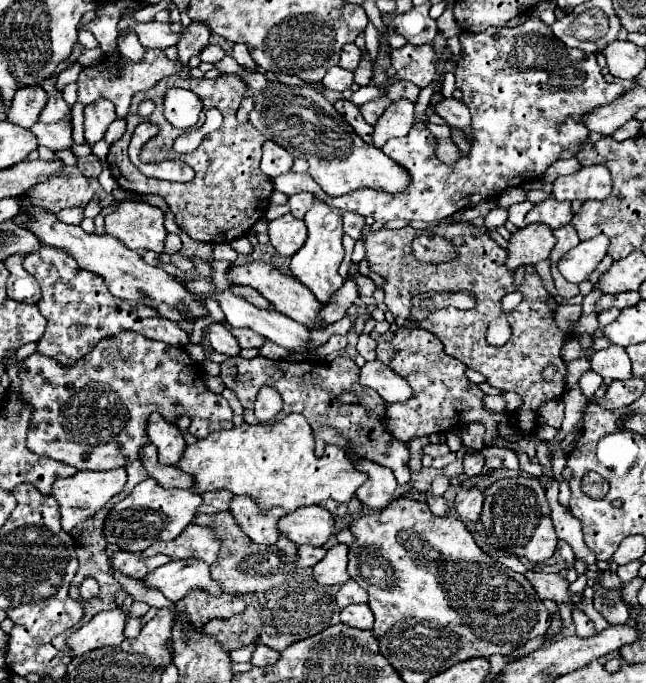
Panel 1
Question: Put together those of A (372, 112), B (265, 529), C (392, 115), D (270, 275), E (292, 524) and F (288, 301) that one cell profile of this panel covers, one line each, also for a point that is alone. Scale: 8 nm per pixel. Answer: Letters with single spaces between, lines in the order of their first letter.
A
B
C
D F
E

